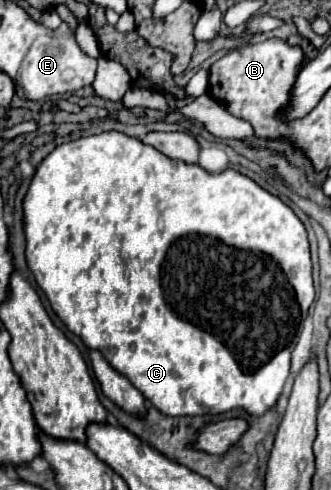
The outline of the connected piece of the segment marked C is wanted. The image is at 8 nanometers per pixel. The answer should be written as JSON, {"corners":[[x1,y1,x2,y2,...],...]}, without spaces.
{"corners":[[104,131,98,135,80,137,58,145,46,155,28,185,24,203,24,235,26,235,26,263,38,287,48,297,54,313,62,323,78,335,88,349,96,349,112,369,128,377,134,387,160,413,170,417,222,415,232,409,244,409,248,415,262,417,280,399,284,383,290,375,290,355,298,343,302,321,314,301,312,261,308,235,294,211,276,195,256,185,252,179,226,169,222,173,208,173,200,165,186,165,168,159,152,145,118,131]]}

